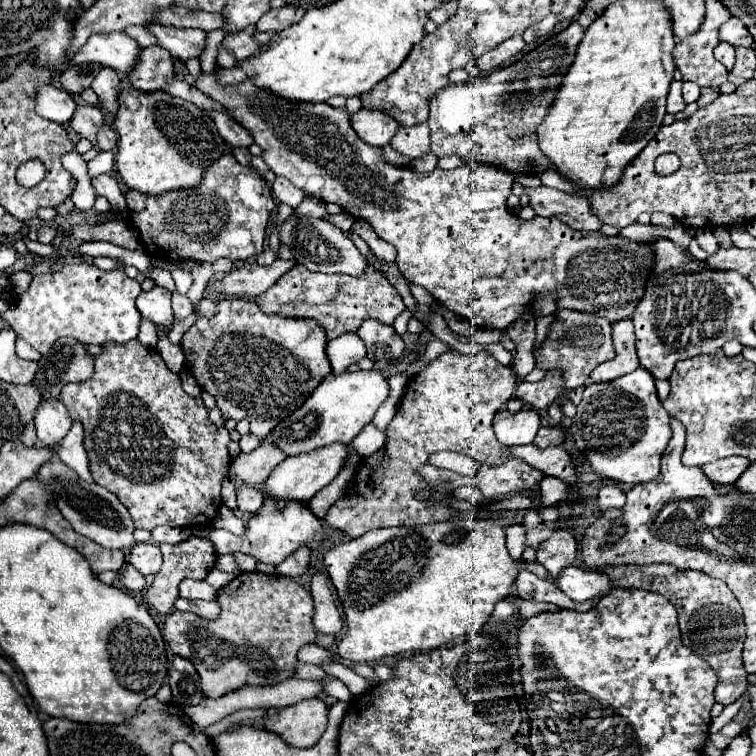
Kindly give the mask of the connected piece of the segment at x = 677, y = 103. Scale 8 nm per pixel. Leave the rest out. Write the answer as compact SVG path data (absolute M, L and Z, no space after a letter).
M673 81L667 97L667 113L681 113L685 109L685 101L681 97L681 81Z

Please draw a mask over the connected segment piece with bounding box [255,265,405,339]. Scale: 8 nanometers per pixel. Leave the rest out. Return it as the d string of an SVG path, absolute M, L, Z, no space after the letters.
M295 265L273 287L261 293L257 305L263 313L279 313L287 317L311 317L323 325L327 339L335 339L341 333L355 333L363 319L377 319L391 325L395 317L405 311L405 303L397 289L387 281L383 273L369 267L363 275L323 275L307 271L303 265Z

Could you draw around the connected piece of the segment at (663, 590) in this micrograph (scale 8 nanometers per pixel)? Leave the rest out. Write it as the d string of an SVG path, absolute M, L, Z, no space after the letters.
M653 563L653 565L619 565L619 567L601 567L599 571L611 575L615 579L615 587L629 589L647 589L657 591L665 599L669 599L679 613L679 627L683 635L683 645L687 645L695 655L705 659L711 667L715 667L719 681L715 689L715 701L729 705L737 701L747 687L747 673L743 669L741 651L743 651L743 611L739 601L731 593L731 589L701 571L679 571L673 565Z

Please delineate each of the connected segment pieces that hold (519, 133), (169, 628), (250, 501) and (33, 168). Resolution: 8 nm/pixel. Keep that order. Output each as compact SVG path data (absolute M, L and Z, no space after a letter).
M573 21L561 33L551 35L549 39L539 43L529 53L523 53L523 57L519 61L511 63L509 67L501 67L487 75L473 77L467 83L459 83L459 85L451 83L451 85L439 89L429 101L427 125L431 129L431 151L437 157L457 155L465 163L479 161L479 163L495 165L499 169L505 169L509 173L519 173L519 175L537 175L547 169L555 169L537 145L537 127L543 123L543 119L547 117L547 113L553 105L553 97L555 97L567 69L571 67L571 63L575 59L575 51L577 51L577 45L579 45L583 33L585 33L583 27L577 21Z
M241 573L229 585L219 589L217 599L221 613L217 619L203 619L195 613L173 611L167 615L163 625L163 637L175 655L189 659L199 677L201 689L207 697L219 697L227 691L235 691L239 685L275 685L293 677L297 663L297 651L303 645L315 643L319 647L331 649L335 645L335 635L319 633L313 625L313 597L309 591L291 577L283 575L263 575L263 573Z
M243 483L237 485L237 507L241 511L255 513L263 505L263 501L265 501L265 495L259 489L249 487L249 485L243 485Z
M37 159L35 161L25 161L21 163L21 167L17 169L17 181L23 185L23 187L33 187L37 185L37 181L41 181L45 175L45 167L43 163L39 163Z

